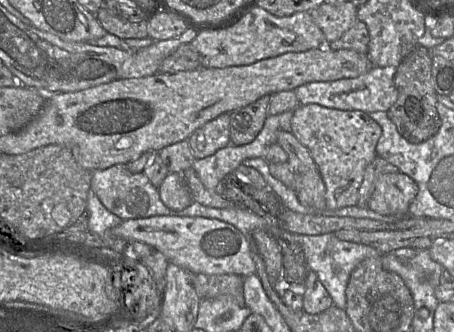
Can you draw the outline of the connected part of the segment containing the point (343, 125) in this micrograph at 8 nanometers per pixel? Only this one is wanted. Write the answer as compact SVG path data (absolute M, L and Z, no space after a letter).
M319 104L299 105L293 110L291 132L310 152L326 187L327 209L336 210L355 206L359 202L359 189L367 166L377 156L376 147L382 128L369 114L359 110L339 110Z

